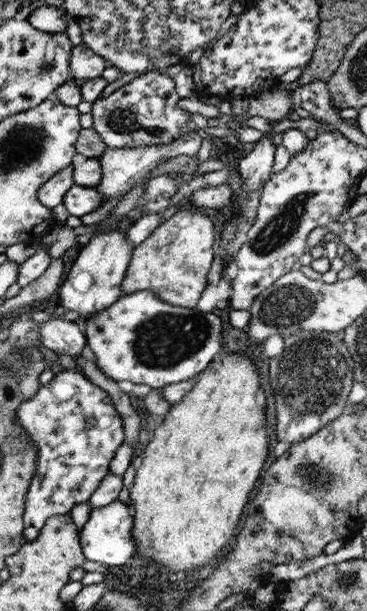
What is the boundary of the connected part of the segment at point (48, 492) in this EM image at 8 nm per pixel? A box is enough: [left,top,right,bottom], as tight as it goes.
[17,368,123,541]

